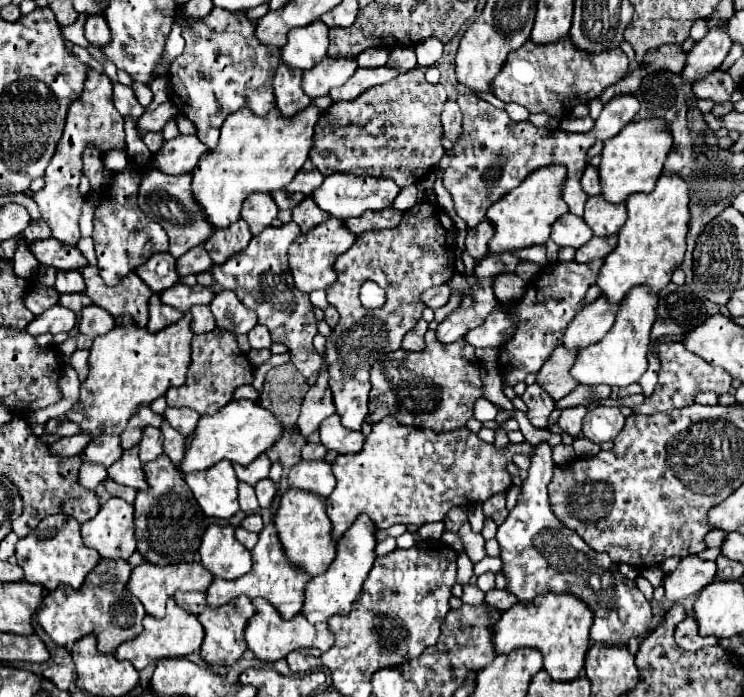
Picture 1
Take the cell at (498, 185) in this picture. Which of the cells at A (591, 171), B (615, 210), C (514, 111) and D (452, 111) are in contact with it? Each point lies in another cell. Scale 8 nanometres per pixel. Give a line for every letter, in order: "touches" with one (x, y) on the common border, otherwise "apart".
A: touches (581, 184)
B: touches (584, 206)
C: touches (512, 119)
D: touches (461, 122)

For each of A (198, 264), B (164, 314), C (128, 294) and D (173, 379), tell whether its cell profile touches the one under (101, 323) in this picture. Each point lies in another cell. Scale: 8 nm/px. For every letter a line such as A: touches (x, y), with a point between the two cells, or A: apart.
A: apart
B: apart
C: touches (105, 309)
D: touches (104, 333)

